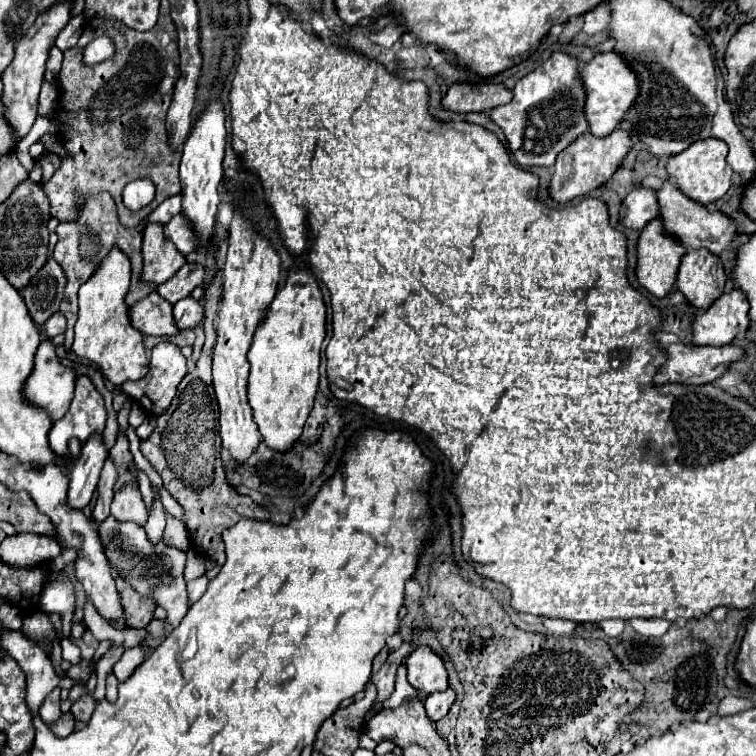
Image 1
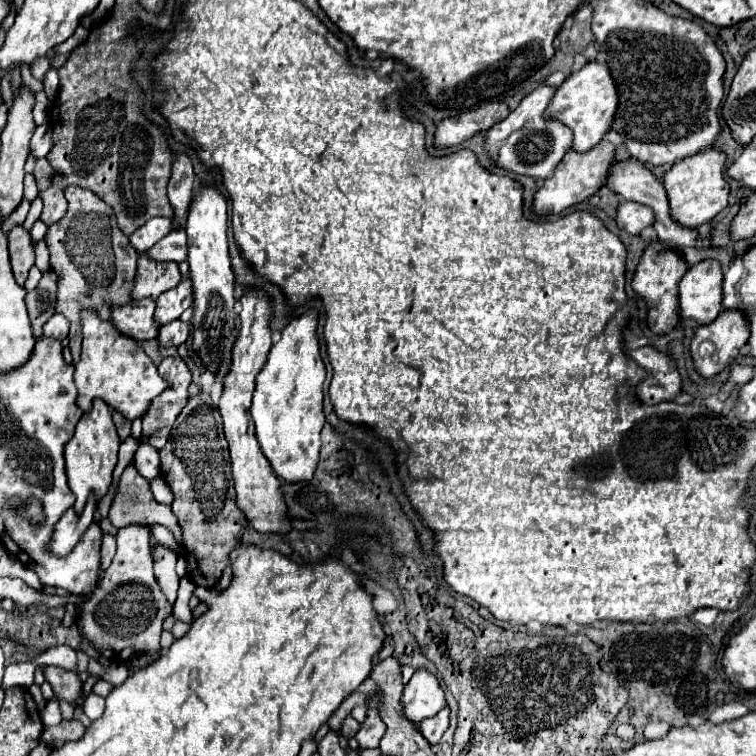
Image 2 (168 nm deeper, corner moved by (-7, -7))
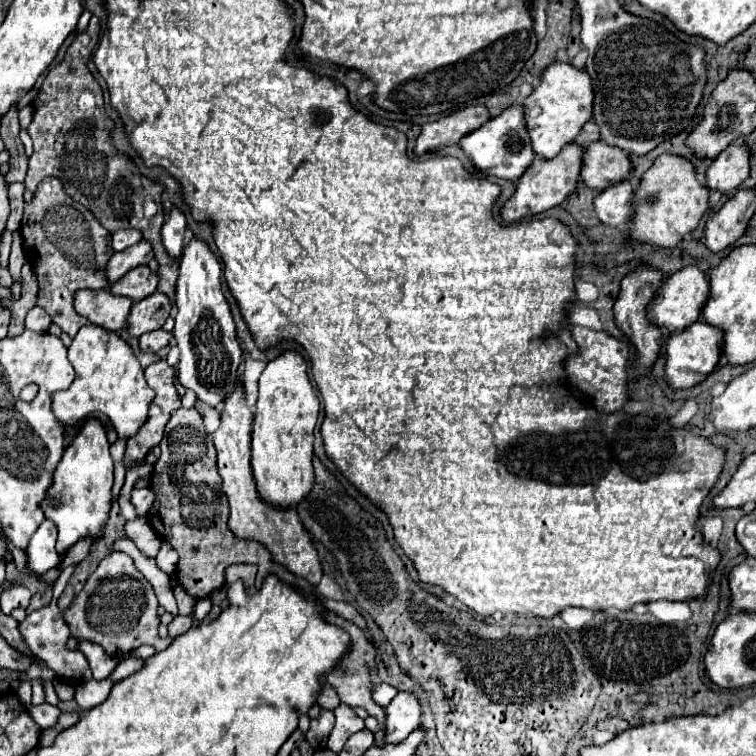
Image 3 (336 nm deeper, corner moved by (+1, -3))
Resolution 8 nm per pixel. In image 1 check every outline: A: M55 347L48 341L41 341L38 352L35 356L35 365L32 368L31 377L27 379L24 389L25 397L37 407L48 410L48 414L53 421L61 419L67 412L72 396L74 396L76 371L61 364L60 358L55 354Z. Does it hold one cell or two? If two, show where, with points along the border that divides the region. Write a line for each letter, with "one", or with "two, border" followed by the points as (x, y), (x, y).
A: one

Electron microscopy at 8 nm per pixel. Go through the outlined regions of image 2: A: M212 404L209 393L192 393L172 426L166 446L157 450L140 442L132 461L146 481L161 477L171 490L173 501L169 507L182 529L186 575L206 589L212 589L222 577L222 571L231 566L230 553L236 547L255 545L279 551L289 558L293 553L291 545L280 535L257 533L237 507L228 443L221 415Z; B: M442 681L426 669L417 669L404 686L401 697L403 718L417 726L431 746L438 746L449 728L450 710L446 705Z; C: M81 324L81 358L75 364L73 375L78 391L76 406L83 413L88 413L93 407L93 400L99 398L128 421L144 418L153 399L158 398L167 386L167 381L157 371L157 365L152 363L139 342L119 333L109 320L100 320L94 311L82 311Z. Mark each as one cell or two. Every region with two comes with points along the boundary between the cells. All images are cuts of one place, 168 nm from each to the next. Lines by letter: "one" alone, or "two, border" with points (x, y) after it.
A: two, border (159, 450), (159, 474), (161, 476)
B: two, border (446, 707), (441, 708), (432, 716), (424, 718), (418, 726)
C: one

